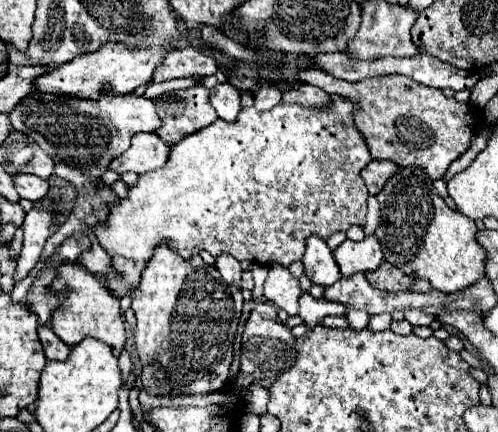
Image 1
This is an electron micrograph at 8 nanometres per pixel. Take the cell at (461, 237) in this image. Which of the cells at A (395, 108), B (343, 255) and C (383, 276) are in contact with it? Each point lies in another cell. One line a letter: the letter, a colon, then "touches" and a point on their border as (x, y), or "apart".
A: touches (419, 170)
B: touches (379, 246)
C: touches (399, 268)

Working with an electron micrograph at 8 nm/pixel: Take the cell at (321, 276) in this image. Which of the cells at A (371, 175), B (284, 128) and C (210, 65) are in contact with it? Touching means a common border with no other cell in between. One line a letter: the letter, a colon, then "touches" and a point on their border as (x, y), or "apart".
A: apart
B: touches (307, 239)
C: apart

